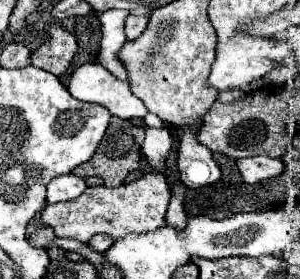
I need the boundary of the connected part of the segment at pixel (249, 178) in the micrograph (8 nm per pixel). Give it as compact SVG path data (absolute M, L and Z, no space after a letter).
M267 156L243 158L243 160L237 160L237 168L247 184L257 184L261 180L279 176L283 172L283 160L275 160Z

